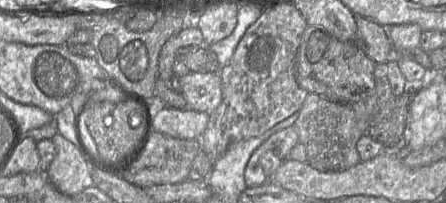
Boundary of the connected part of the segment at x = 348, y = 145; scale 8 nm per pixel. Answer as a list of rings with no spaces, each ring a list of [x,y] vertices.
[[[375,63],[375,88],[373,93],[363,100],[338,103],[314,93],[307,94],[293,127],[298,134],[298,141],[306,148],[307,162],[313,168],[322,172],[337,172],[349,169],[361,161],[356,144],[361,136],[367,133],[380,110],[393,97],[386,70],[386,63]]]

